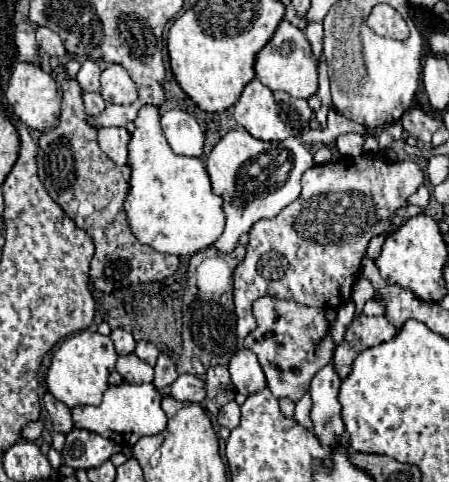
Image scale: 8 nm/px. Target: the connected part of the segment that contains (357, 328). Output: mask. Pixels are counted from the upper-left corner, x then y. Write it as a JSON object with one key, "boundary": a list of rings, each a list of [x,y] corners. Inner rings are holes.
{"boundary":[[[357,315],[345,331],[343,341],[335,349],[333,363],[335,371],[341,379],[345,379],[351,371],[351,361],[361,353],[363,349],[375,347],[379,343],[391,341],[397,335],[395,325],[387,317],[367,317],[367,315]]]}

